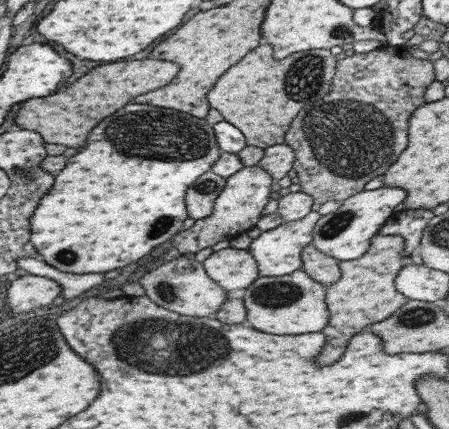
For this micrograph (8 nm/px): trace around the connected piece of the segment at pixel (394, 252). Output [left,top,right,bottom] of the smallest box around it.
[317,235,409,365]

